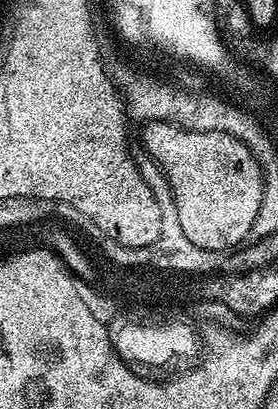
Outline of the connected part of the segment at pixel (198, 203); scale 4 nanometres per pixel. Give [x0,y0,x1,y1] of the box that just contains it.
[168,131,262,252]

